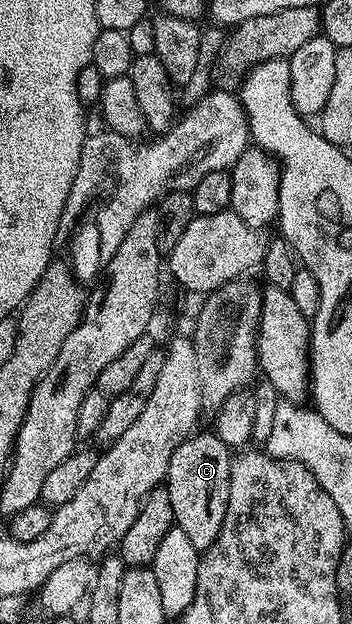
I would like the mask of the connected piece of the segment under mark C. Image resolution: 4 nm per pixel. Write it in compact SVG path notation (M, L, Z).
M199 431L186 437L177 447L177 451L173 451L173 459L169 459L165 488L169 491L169 503L173 503L175 525L181 531L185 531L185 535L189 535L193 547L200 551L208 549L221 531L221 523L225 519L225 507L229 503L229 471L232 456L232 450L214 431L207 433Z

